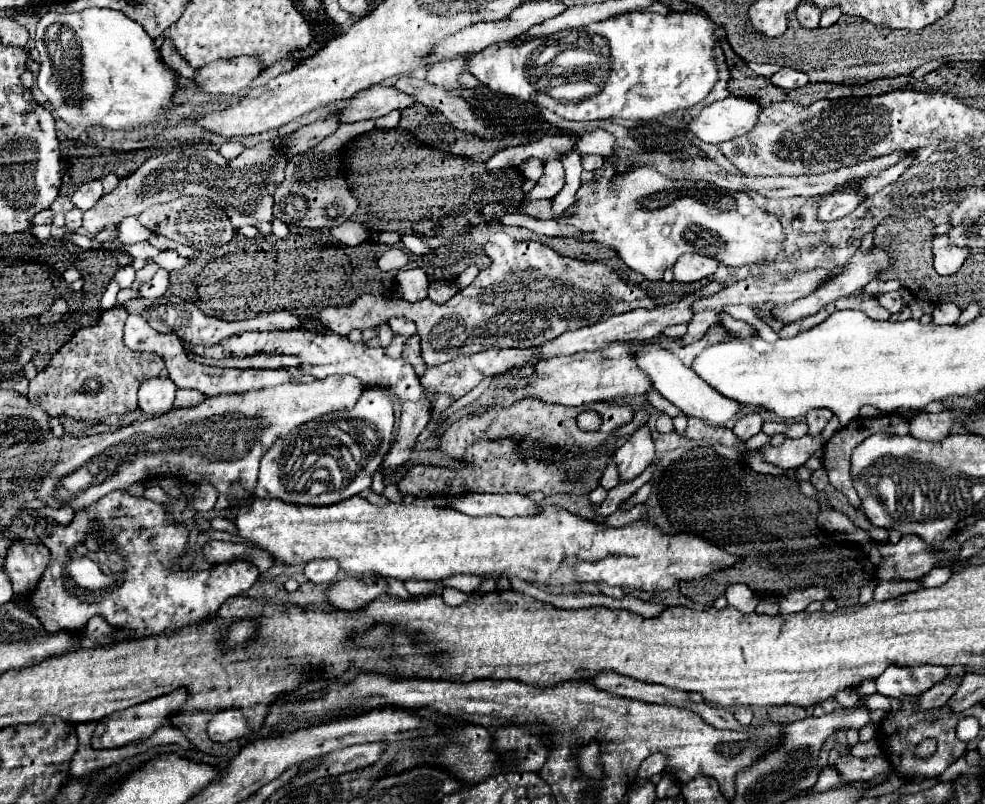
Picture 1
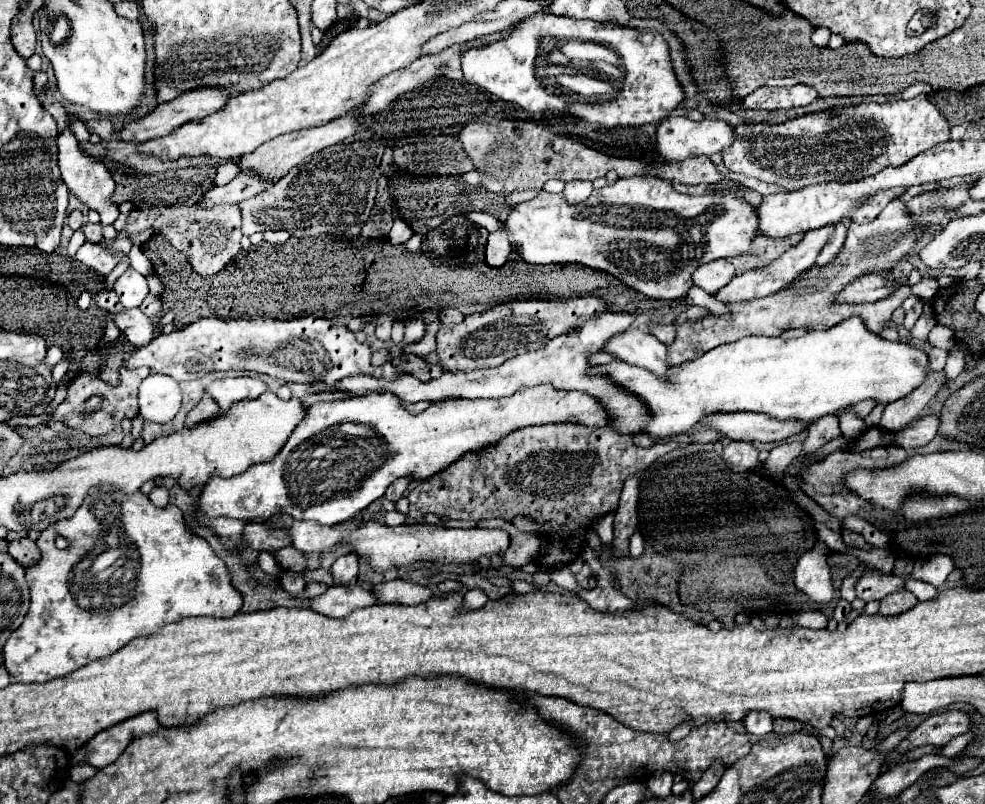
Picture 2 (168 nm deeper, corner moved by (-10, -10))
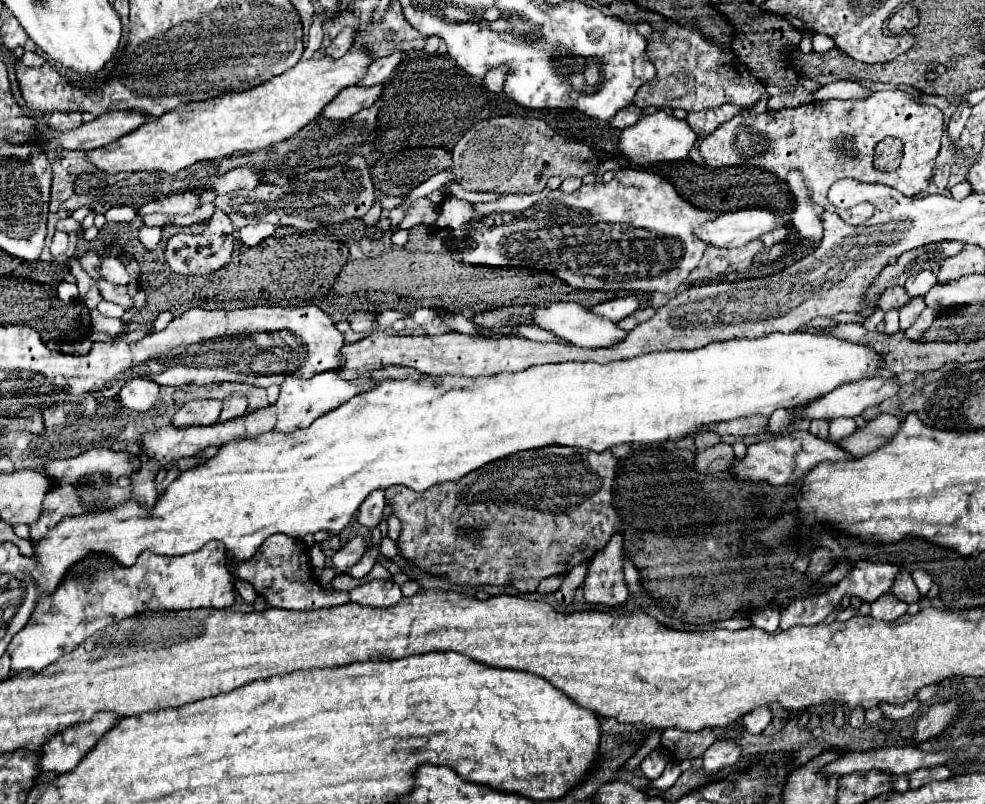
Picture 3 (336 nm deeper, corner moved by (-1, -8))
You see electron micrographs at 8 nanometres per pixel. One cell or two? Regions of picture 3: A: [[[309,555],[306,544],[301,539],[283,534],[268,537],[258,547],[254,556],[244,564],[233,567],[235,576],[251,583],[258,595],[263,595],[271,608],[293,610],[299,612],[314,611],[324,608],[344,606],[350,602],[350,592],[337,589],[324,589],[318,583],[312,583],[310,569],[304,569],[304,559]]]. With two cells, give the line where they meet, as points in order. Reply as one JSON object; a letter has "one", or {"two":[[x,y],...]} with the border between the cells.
{"A":"one"}

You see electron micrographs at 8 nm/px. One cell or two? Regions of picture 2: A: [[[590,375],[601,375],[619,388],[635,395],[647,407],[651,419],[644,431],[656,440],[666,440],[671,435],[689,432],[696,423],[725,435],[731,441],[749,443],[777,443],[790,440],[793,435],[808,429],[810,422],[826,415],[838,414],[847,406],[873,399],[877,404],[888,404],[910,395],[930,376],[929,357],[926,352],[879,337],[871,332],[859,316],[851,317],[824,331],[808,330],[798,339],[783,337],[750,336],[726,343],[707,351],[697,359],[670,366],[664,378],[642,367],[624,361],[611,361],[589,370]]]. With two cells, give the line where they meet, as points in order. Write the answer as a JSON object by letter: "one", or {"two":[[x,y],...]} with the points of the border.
{"A":{"two":[[698,422],[704,415],[731,411],[763,412],[781,420],[795,418],[809,422]]}}

